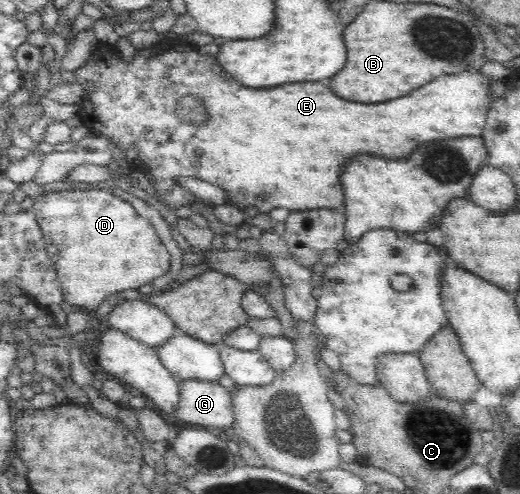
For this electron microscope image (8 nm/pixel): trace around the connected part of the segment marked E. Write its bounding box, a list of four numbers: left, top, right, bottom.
[73,41,493,214]

